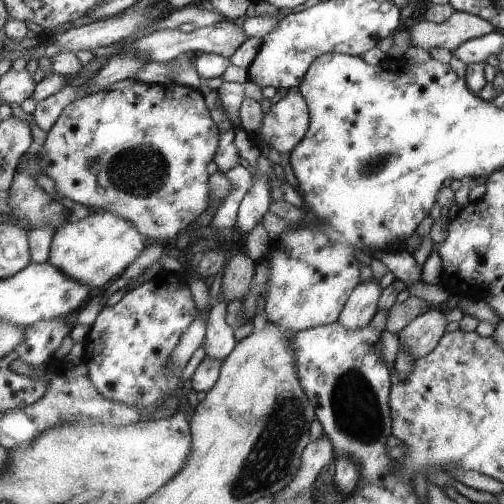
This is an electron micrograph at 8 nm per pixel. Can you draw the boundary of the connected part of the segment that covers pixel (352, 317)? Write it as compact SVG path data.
M360 282L350 294L351 299L347 301L337 322L351 330L363 328L364 324L371 323L379 310L381 294L378 282Z

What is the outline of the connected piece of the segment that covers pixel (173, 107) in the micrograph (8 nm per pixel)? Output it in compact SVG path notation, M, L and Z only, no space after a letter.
M135 82L135 85L131 88L126 87L116 91L98 91L68 104L48 132L46 142L42 146L42 152L37 154L38 162L36 164L39 164L43 170L40 174L46 174L54 180L56 192L61 198L66 197L72 202L88 207L90 210L99 208L102 211L115 213L116 216L122 216L126 220L134 222L140 232L151 242L162 243L172 240L172 238L175 238L174 236L181 236L208 208L208 172L206 172L206 166L208 166L210 160L214 160L214 154L217 154L218 138L220 138L218 126L210 118L208 106L206 106L204 96L200 94L199 90L182 85Z

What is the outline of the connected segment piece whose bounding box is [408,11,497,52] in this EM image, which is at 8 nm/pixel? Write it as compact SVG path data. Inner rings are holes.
M455 11L449 20L442 23L428 22L425 19L418 24L408 28L410 34L410 42L414 44L414 47L424 48L429 51L430 48L444 48L449 51L454 51L462 44L467 43L468 40L475 39L483 35L488 35L490 32L496 31L496 26L491 24L488 20L483 20L478 16L472 14L466 14L464 12Z

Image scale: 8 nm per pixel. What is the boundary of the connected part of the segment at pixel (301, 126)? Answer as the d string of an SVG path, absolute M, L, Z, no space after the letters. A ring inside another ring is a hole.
M288 92L280 102L272 104L267 113L263 113L262 124L255 135L278 153L290 154L307 135L310 124L306 98L298 92Z

